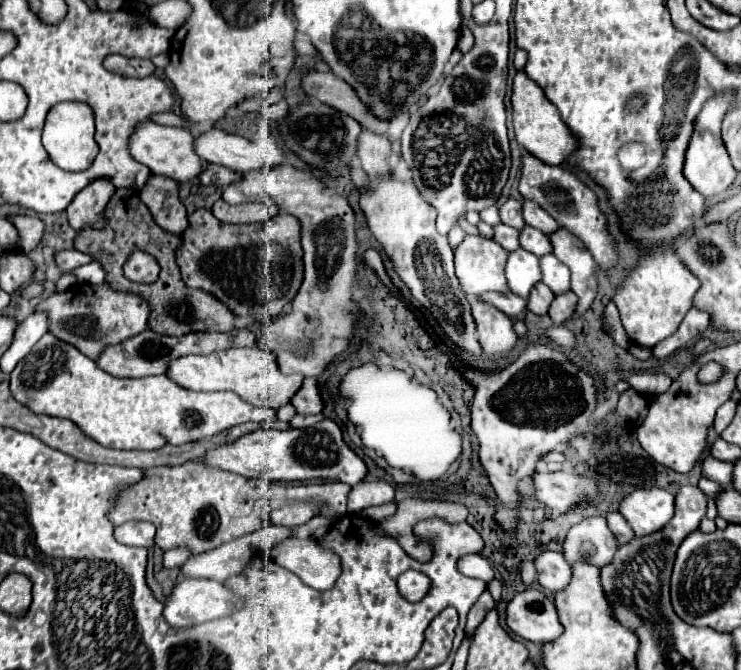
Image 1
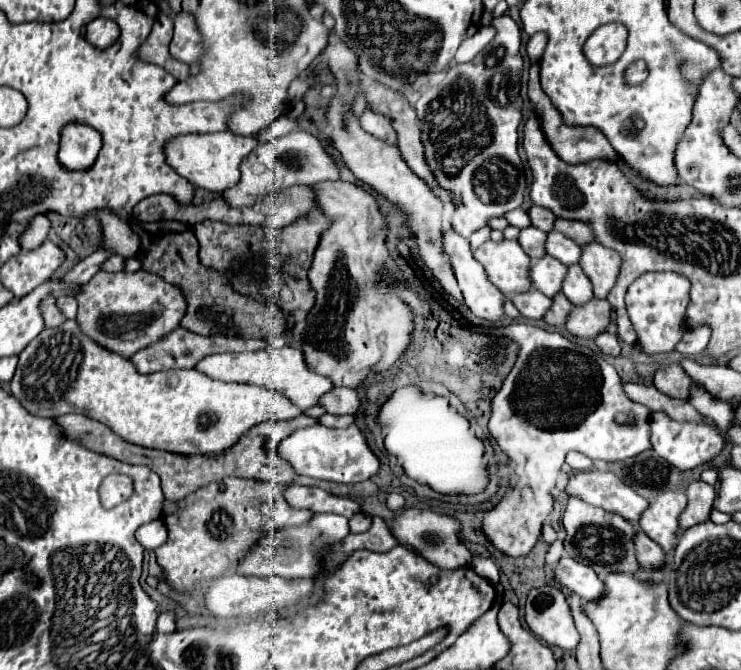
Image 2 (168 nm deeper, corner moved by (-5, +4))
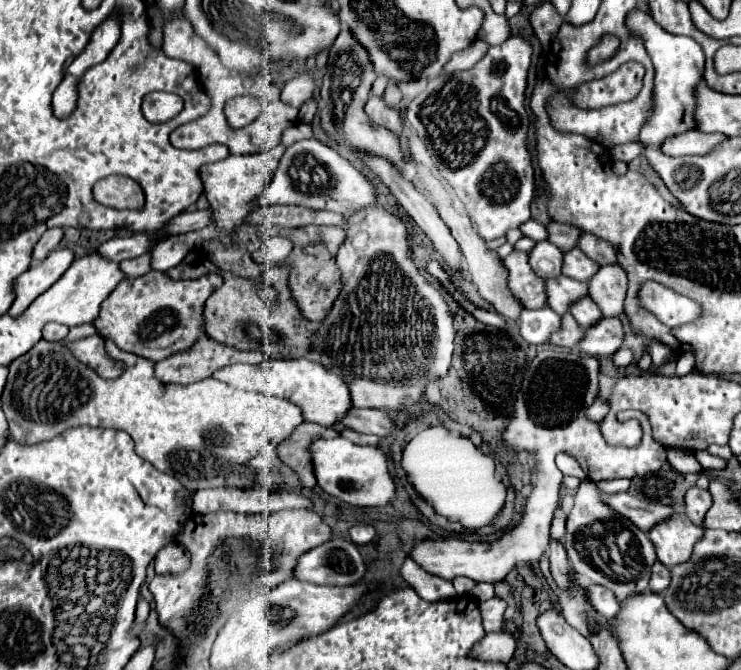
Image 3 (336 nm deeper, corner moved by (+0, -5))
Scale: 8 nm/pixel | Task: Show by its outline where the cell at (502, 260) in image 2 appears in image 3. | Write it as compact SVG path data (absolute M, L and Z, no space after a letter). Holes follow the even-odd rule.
M514 251L504 259L506 269L510 271L508 283L514 295L522 301L526 309L546 307L546 281L542 281L528 263L528 253Z

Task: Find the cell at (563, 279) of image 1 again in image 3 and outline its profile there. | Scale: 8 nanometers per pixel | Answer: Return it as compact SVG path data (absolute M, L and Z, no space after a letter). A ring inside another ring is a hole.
M590 297L580 299L578 303L574 303L570 313L574 315L574 319L578 321L578 325L582 329L590 329L592 325L596 325L602 319L602 311L598 309L598 305Z

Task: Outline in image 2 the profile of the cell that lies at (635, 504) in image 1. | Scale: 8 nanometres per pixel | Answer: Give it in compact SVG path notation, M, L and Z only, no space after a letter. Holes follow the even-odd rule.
M661 492L641 514L639 526L665 552L671 552L677 546L677 518L685 506L687 496L683 492Z

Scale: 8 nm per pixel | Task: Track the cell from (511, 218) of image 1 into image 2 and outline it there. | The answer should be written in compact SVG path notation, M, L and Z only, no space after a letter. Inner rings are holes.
M533 204L533 206L527 210L527 214L529 214L529 218L531 218L531 226L535 226L535 228L539 228L539 230L543 230L543 232L547 232L547 230L553 228L551 222L555 220L555 216L551 214L551 210Z

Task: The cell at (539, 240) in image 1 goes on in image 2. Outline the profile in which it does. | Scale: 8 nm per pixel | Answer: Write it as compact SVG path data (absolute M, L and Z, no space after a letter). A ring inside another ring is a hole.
M557 230L547 232L545 238L545 252L557 260L561 260L563 264L571 264L579 260L579 244L575 244L573 240L569 240L567 236L559 234Z

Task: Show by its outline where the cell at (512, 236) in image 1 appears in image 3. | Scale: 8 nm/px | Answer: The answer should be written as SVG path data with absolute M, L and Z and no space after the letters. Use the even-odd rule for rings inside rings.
M540 241L530 251L530 265L532 265L534 273L542 279L558 277L562 273L562 265L564 265L564 253L550 241Z

